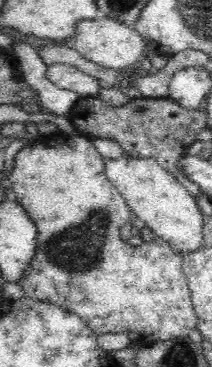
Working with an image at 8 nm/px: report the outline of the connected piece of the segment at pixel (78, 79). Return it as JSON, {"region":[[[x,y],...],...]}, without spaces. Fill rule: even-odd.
{"region":[[[68,64],[49,65],[46,78],[49,78],[50,82],[53,82],[56,86],[77,92],[82,97],[98,97],[101,90],[97,78]]]}

